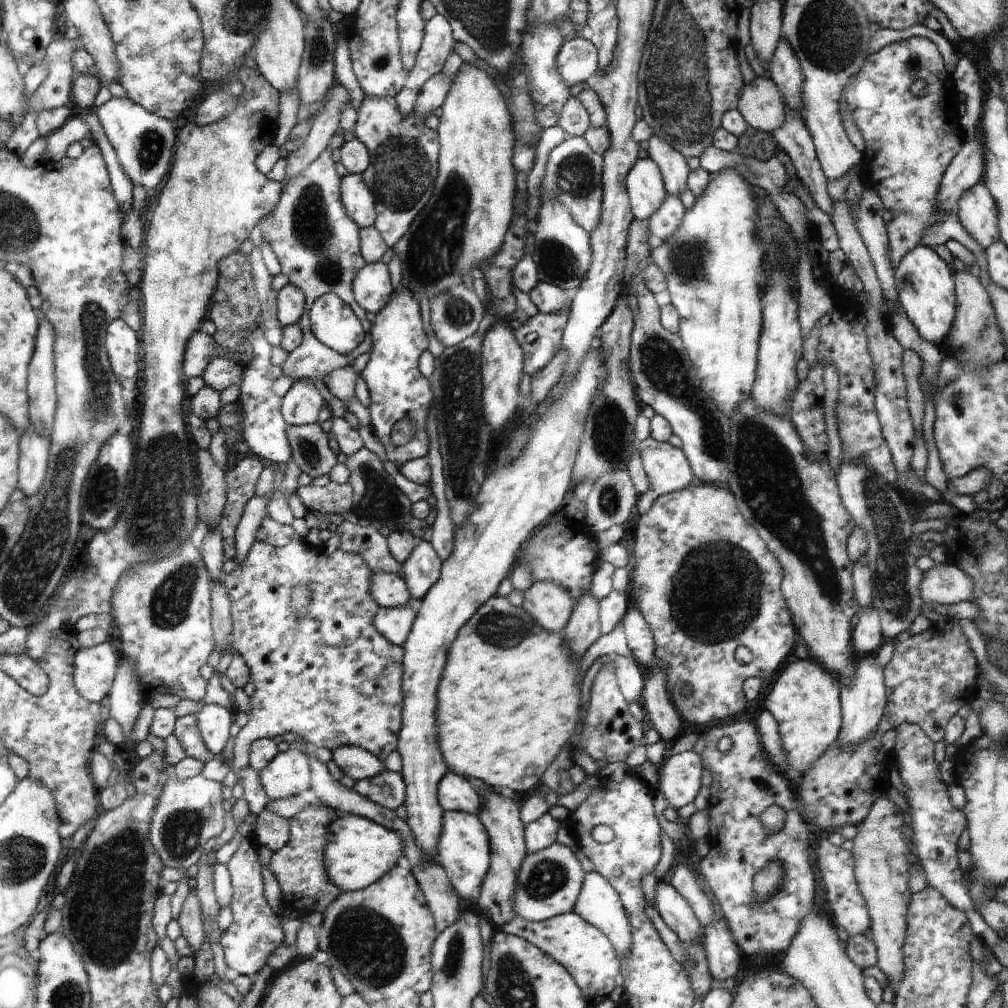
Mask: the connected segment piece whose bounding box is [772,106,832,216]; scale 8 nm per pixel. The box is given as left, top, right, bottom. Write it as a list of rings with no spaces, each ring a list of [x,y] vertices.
[[[788,106],[785,107],[786,120],[778,130],[774,130],[773,138],[790,157],[795,174],[798,174],[802,184],[808,188],[814,204],[830,216],[832,199],[826,190],[828,180],[818,162],[810,132],[806,128],[801,112],[794,112]]]

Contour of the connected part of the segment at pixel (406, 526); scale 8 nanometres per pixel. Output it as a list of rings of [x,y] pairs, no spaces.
[[[366,447],[359,448],[351,454],[343,466],[349,470],[352,495],[352,508],[342,515],[344,521],[350,521],[360,526],[374,526],[376,530],[388,528],[388,530],[402,530],[414,534],[416,542],[418,540],[428,540],[430,529],[426,526],[425,520],[416,520],[412,514],[413,505],[409,498],[396,486],[394,478],[385,470],[380,458]]]

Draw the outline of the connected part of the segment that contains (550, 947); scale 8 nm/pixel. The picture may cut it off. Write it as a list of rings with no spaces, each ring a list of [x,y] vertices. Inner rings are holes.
[[[568,912],[556,915],[542,922],[530,922],[520,916],[514,916],[510,922],[500,926],[499,930],[527,939],[534,946],[544,951],[544,954],[551,955],[558,964],[561,964],[580,987],[582,996],[592,1002],[594,1006],[609,998],[610,992],[616,986],[616,978],[620,974],[618,958],[612,950],[611,940],[598,930],[592,923],[583,919],[576,912]]]

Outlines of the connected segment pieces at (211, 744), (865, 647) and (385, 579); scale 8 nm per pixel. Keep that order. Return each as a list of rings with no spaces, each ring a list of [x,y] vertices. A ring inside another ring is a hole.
[[[219,704],[205,705],[199,715],[199,725],[206,744],[214,756],[222,755],[230,742],[230,730],[235,721],[231,710]]]
[[[874,606],[864,608],[860,612],[855,633],[852,634],[856,652],[861,655],[876,654],[884,642],[878,610]]]
[[[377,572],[371,578],[371,596],[380,607],[404,607],[410,604],[411,592],[398,574]]]

